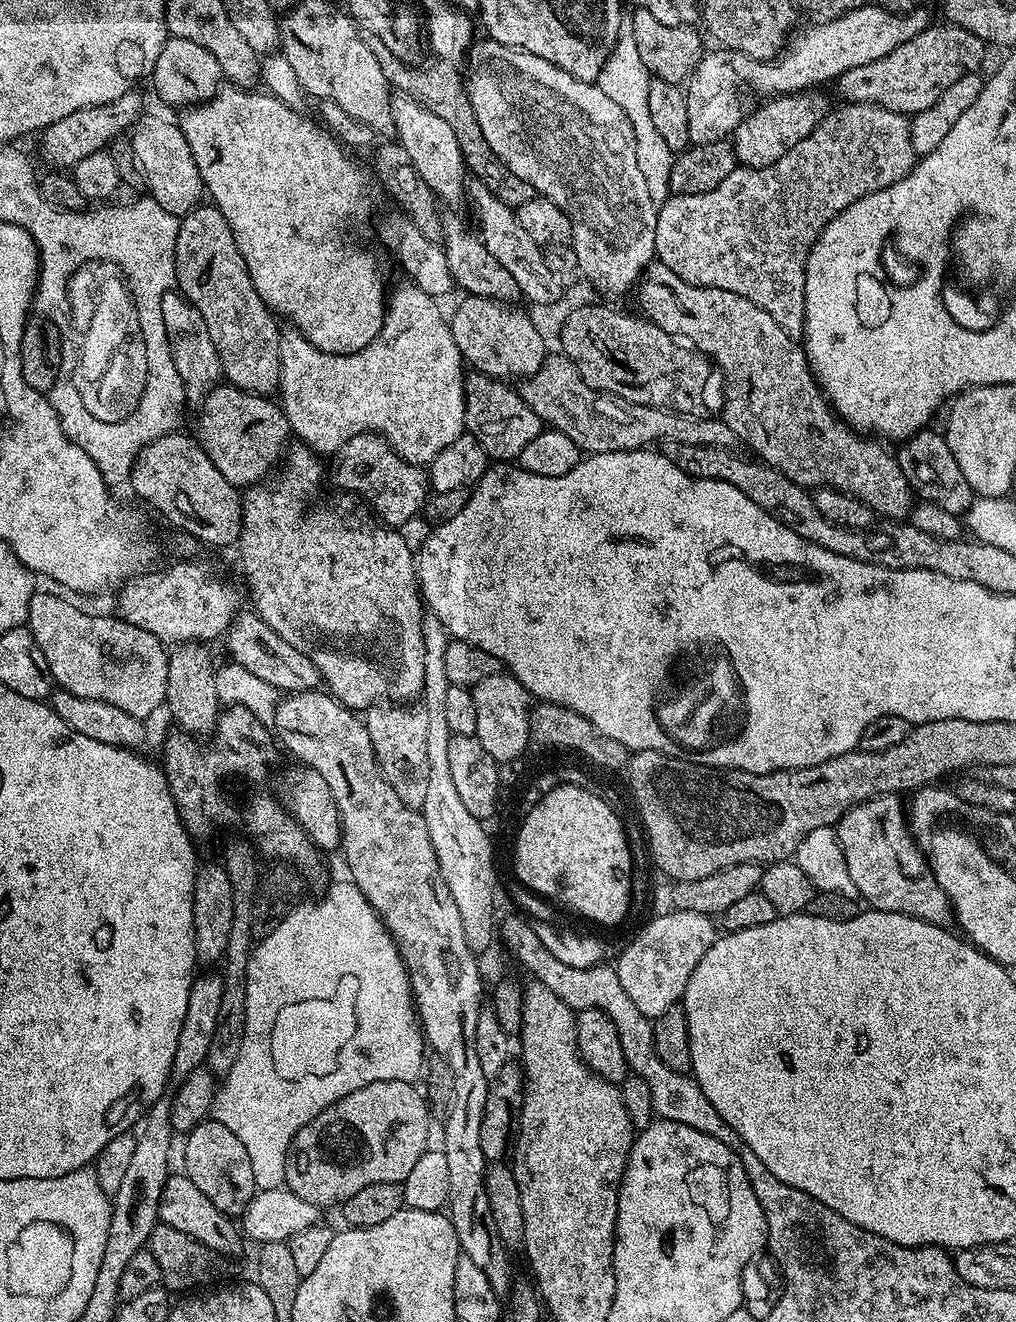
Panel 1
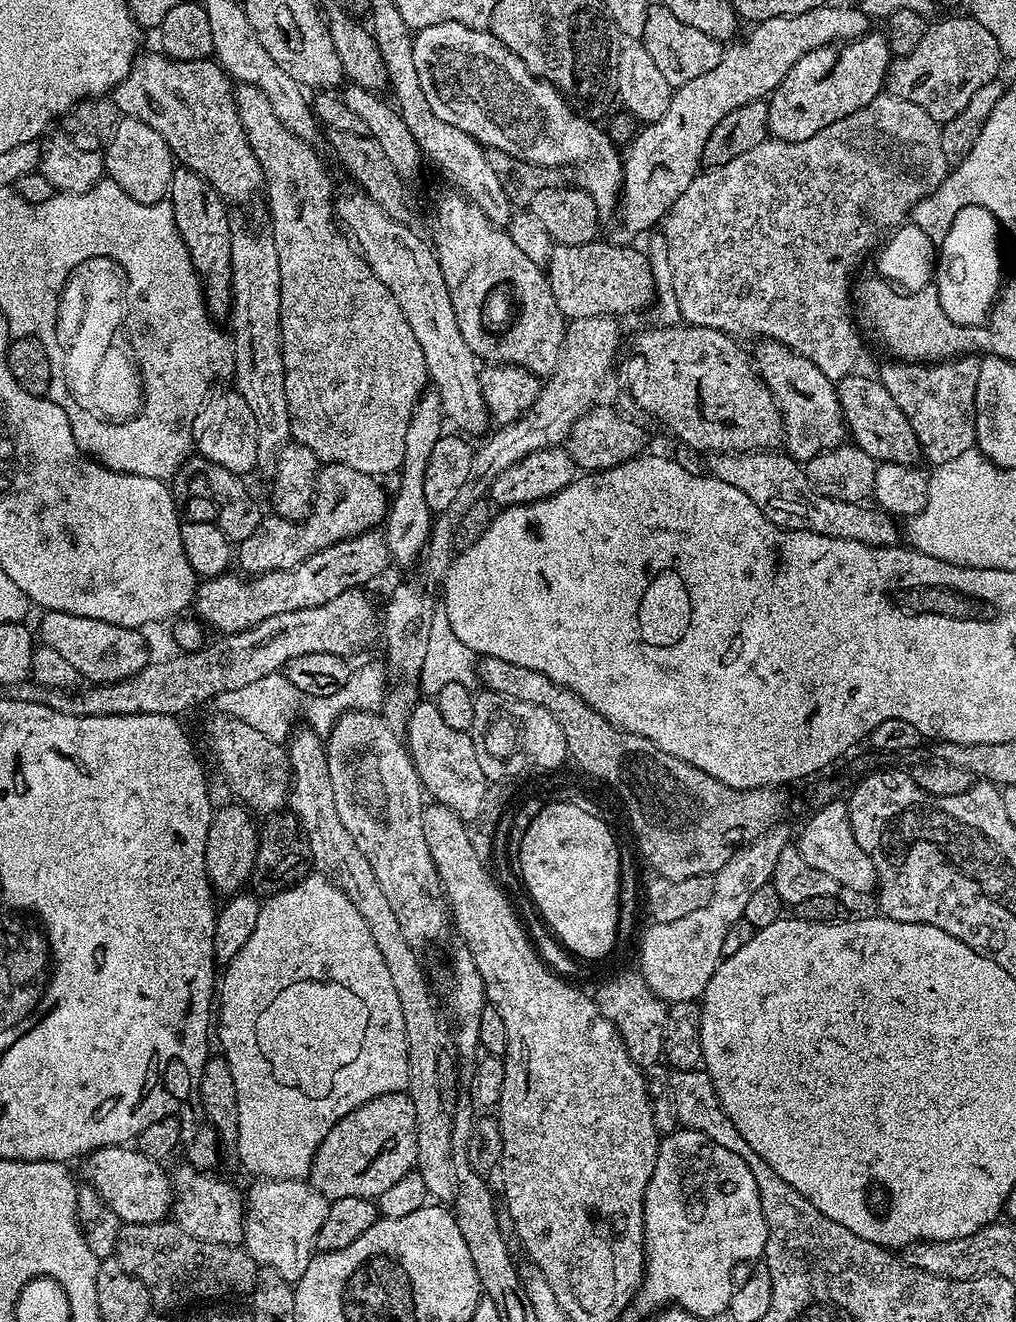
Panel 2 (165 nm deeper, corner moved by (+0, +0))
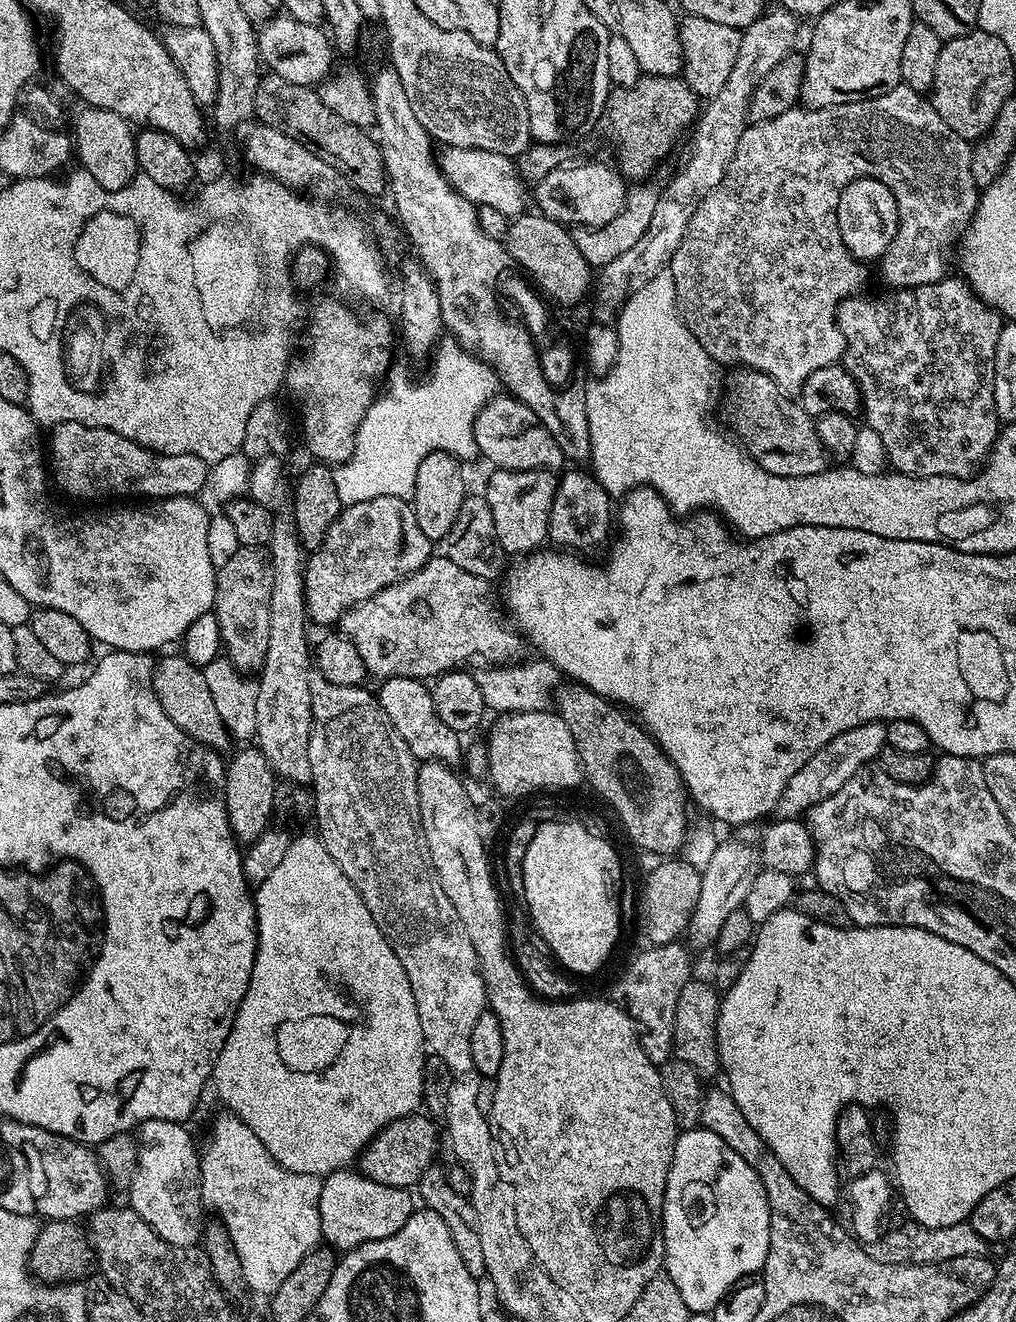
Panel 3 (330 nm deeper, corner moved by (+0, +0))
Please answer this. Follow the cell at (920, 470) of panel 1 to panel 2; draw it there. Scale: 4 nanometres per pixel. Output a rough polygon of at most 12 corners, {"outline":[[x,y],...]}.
{"outline":[[875,375],[835,381],[851,443],[915,465],[920,443]]}

